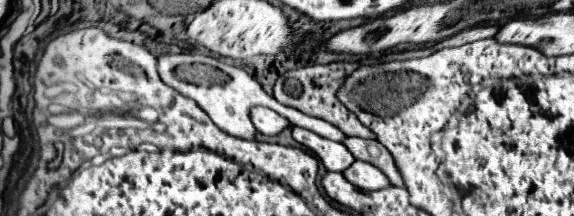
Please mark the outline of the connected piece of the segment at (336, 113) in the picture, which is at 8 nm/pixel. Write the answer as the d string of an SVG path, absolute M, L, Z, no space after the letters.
M332 62L332 64L324 64L324 66L312 64L312 66L302 66L302 68L296 68L296 70L288 70L276 80L274 98L284 106L296 108L296 110L300 110L308 116L316 116L316 118L322 118L322 120L334 124L336 128L340 128L348 136L372 138L372 132L368 132L368 128L358 124L358 120L334 96L336 88L344 82L344 76L348 72L352 72L356 66L358 64L354 64L354 62Z

